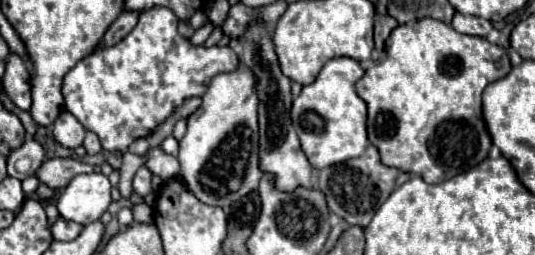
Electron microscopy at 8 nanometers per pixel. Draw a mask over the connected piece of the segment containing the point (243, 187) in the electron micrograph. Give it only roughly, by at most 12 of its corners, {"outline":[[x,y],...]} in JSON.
{"outline":[[216,75],[180,141],[180,173],[206,205],[254,191],[256,77]]}

